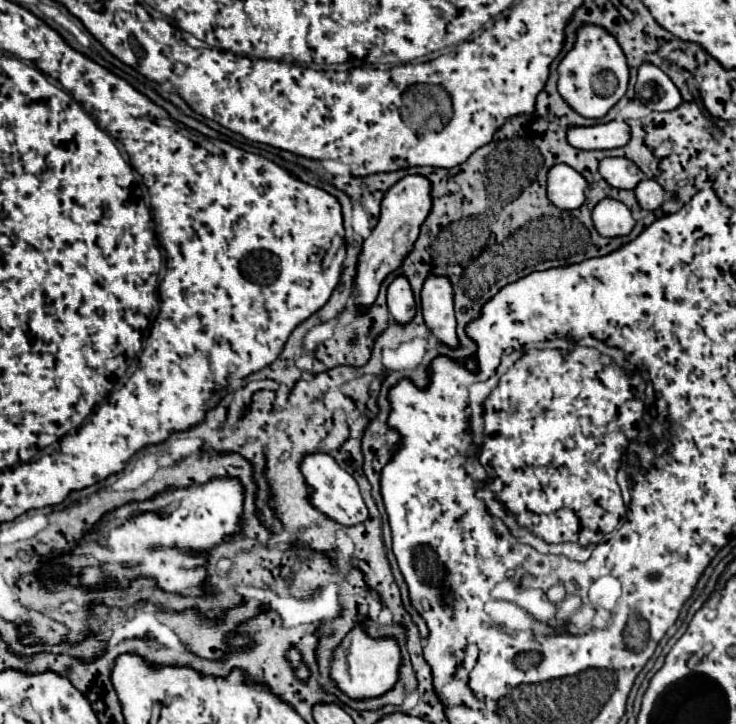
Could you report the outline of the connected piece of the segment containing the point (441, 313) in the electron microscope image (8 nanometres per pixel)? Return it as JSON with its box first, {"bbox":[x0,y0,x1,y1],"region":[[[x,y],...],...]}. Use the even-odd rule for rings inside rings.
{"bbox":[421,275,457,347],"region":[[[429,275],[425,279],[421,291],[421,311],[425,317],[427,327],[433,335],[447,343],[449,347],[457,347],[455,335],[455,315],[453,315],[453,285],[449,277]]]}

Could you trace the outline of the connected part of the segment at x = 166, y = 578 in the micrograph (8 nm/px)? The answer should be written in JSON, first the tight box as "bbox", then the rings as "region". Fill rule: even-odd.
{"bbox":[57,479,243,595],"region":[[[213,479],[199,487],[161,493],[151,501],[127,503],[111,511],[85,541],[57,561],[79,573],[71,579],[73,583],[95,585],[107,579],[125,587],[129,579],[147,575],[155,577],[165,591],[197,595],[205,575],[205,557],[195,553],[205,553],[209,547],[219,545],[225,533],[239,529],[241,505],[243,489],[237,479]],[[187,549],[195,553],[187,553]]]}

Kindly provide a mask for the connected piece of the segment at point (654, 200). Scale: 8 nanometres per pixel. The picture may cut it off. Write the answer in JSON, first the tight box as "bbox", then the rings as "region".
{"bbox":[635,179,665,211],"region":[[[643,179],[637,183],[637,189],[635,189],[635,195],[637,195],[637,201],[643,209],[647,211],[655,211],[661,207],[663,199],[665,199],[665,191],[659,183],[655,183],[653,179]]]}

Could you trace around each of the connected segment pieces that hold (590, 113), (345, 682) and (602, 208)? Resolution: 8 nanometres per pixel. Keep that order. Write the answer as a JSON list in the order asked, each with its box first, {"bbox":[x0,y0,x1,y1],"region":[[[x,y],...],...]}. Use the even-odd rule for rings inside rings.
[{"bbox":[557,25,629,119],"region":[[[581,25],[577,29],[577,39],[573,49],[563,57],[563,61],[557,67],[559,71],[559,83],[557,89],[561,93],[561,97],[583,117],[591,117],[591,119],[599,119],[603,117],[627,91],[627,83],[629,83],[629,67],[625,61],[625,55],[621,51],[621,47],[617,45],[617,39],[607,33],[603,27],[599,25]],[[599,71],[611,71],[615,73],[619,83],[613,85],[595,85],[593,77]]]},{"bbox":[331,629,401,699],"region":[[[353,629],[353,633],[349,633],[345,641],[339,645],[339,649],[335,651],[335,661],[331,665],[331,677],[337,681],[339,689],[347,693],[351,699],[377,697],[383,691],[391,689],[393,683],[397,681],[397,669],[401,663],[397,643],[389,639],[379,639],[379,641],[371,641],[371,639],[365,641],[365,639],[367,637],[359,629]],[[353,635],[357,635],[357,641],[351,639]]]},{"bbox":[591,199,635,237],"region":[[[601,199],[595,205],[591,215],[593,215],[595,229],[603,237],[627,235],[635,225],[635,219],[631,217],[631,211],[617,199]]]}]

